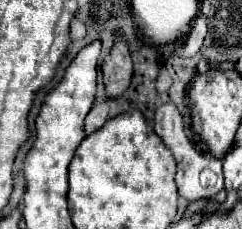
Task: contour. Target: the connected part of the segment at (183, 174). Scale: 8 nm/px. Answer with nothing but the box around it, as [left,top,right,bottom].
[154,102,224,200]

